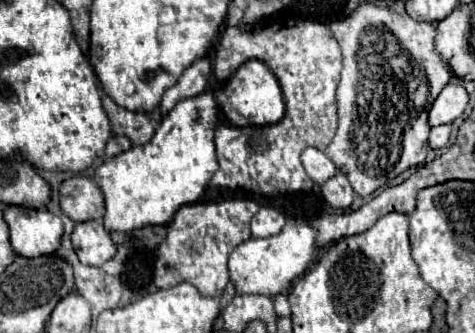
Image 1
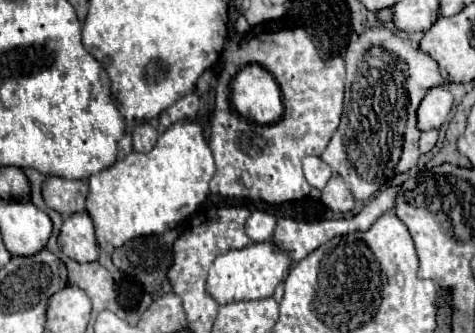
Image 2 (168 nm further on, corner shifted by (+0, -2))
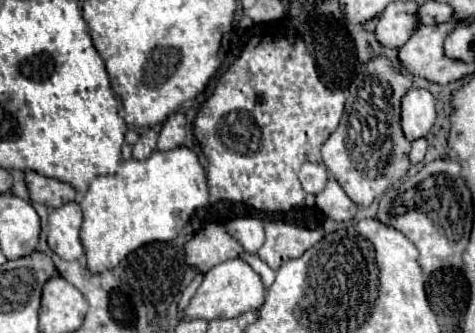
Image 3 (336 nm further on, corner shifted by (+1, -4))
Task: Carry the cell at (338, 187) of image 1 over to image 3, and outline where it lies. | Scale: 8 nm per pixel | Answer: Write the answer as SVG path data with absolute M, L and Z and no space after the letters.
M330 179L326 189L316 195L316 205L334 221L350 221L356 215L356 205L350 201L336 179Z

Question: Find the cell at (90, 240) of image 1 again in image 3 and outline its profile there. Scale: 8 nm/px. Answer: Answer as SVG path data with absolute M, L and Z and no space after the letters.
M78 203L52 209L48 217L50 249L66 261L76 261L84 257L84 245L80 241L80 227L82 227L82 211Z

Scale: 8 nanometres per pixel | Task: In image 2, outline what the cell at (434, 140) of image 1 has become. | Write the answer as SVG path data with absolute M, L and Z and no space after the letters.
M433 129L433 131L425 131L425 133L421 133L421 139L419 139L419 151L421 153L429 153L433 147L435 147L435 143L437 143L437 131Z

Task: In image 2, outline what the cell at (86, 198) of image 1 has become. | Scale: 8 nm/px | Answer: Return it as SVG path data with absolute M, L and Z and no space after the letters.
M45 177L43 199L49 209L59 211L63 217L85 211L89 187L85 181L71 181L63 177Z

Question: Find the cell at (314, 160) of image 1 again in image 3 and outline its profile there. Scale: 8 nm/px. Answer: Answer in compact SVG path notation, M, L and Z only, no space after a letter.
M304 163L300 169L300 183L306 193L318 195L326 187L326 167L322 163Z

